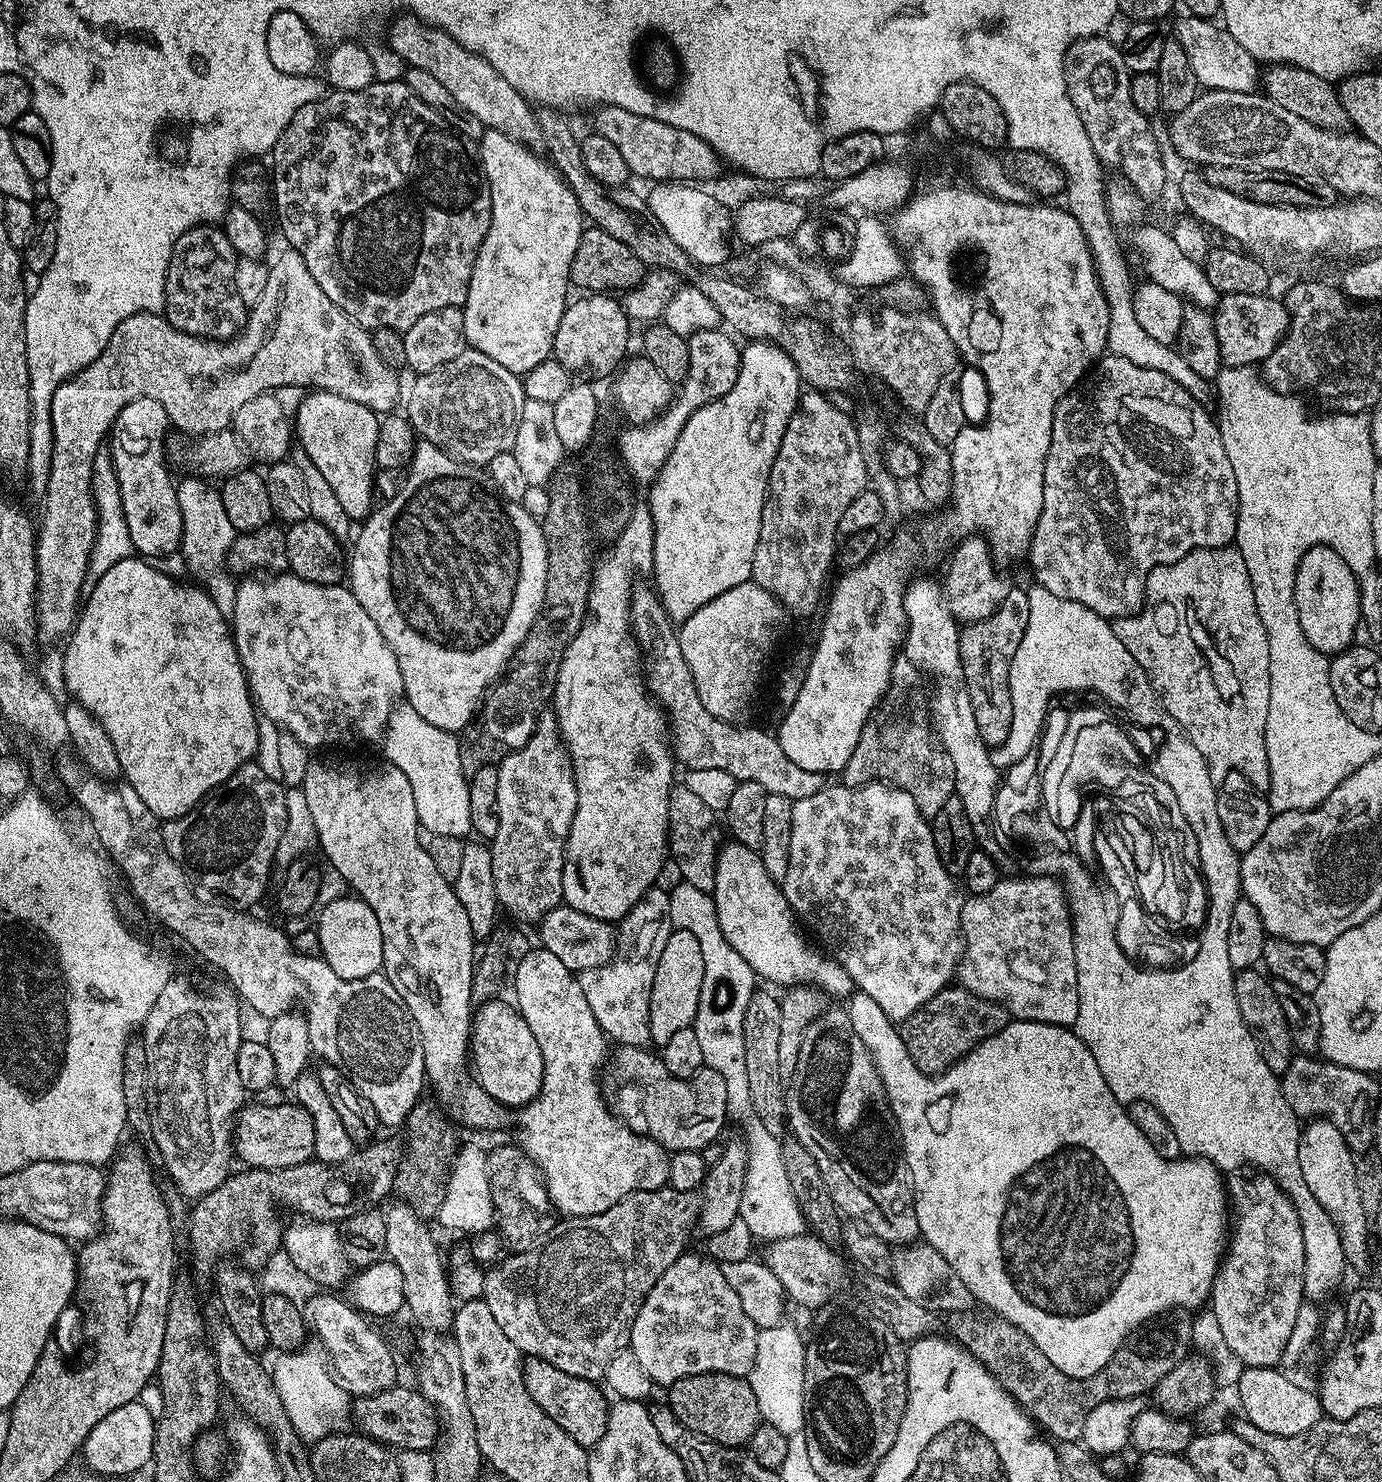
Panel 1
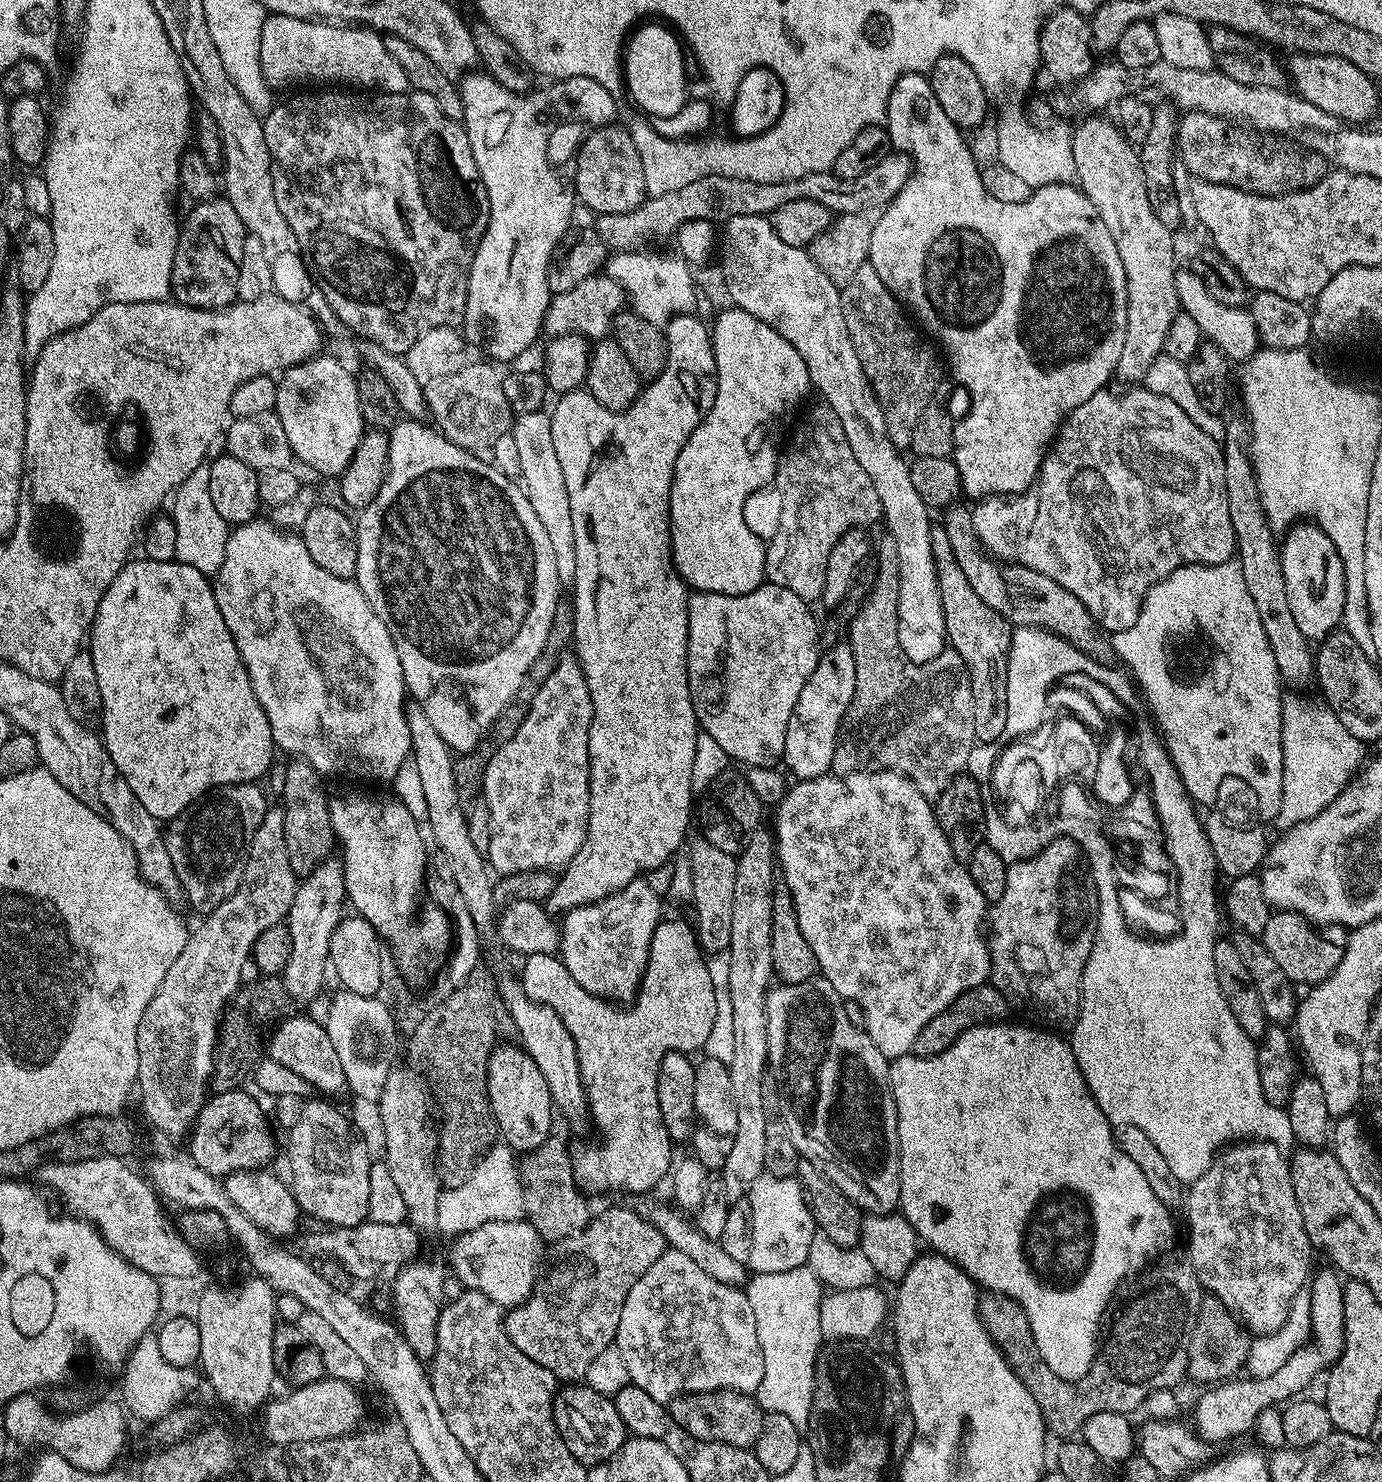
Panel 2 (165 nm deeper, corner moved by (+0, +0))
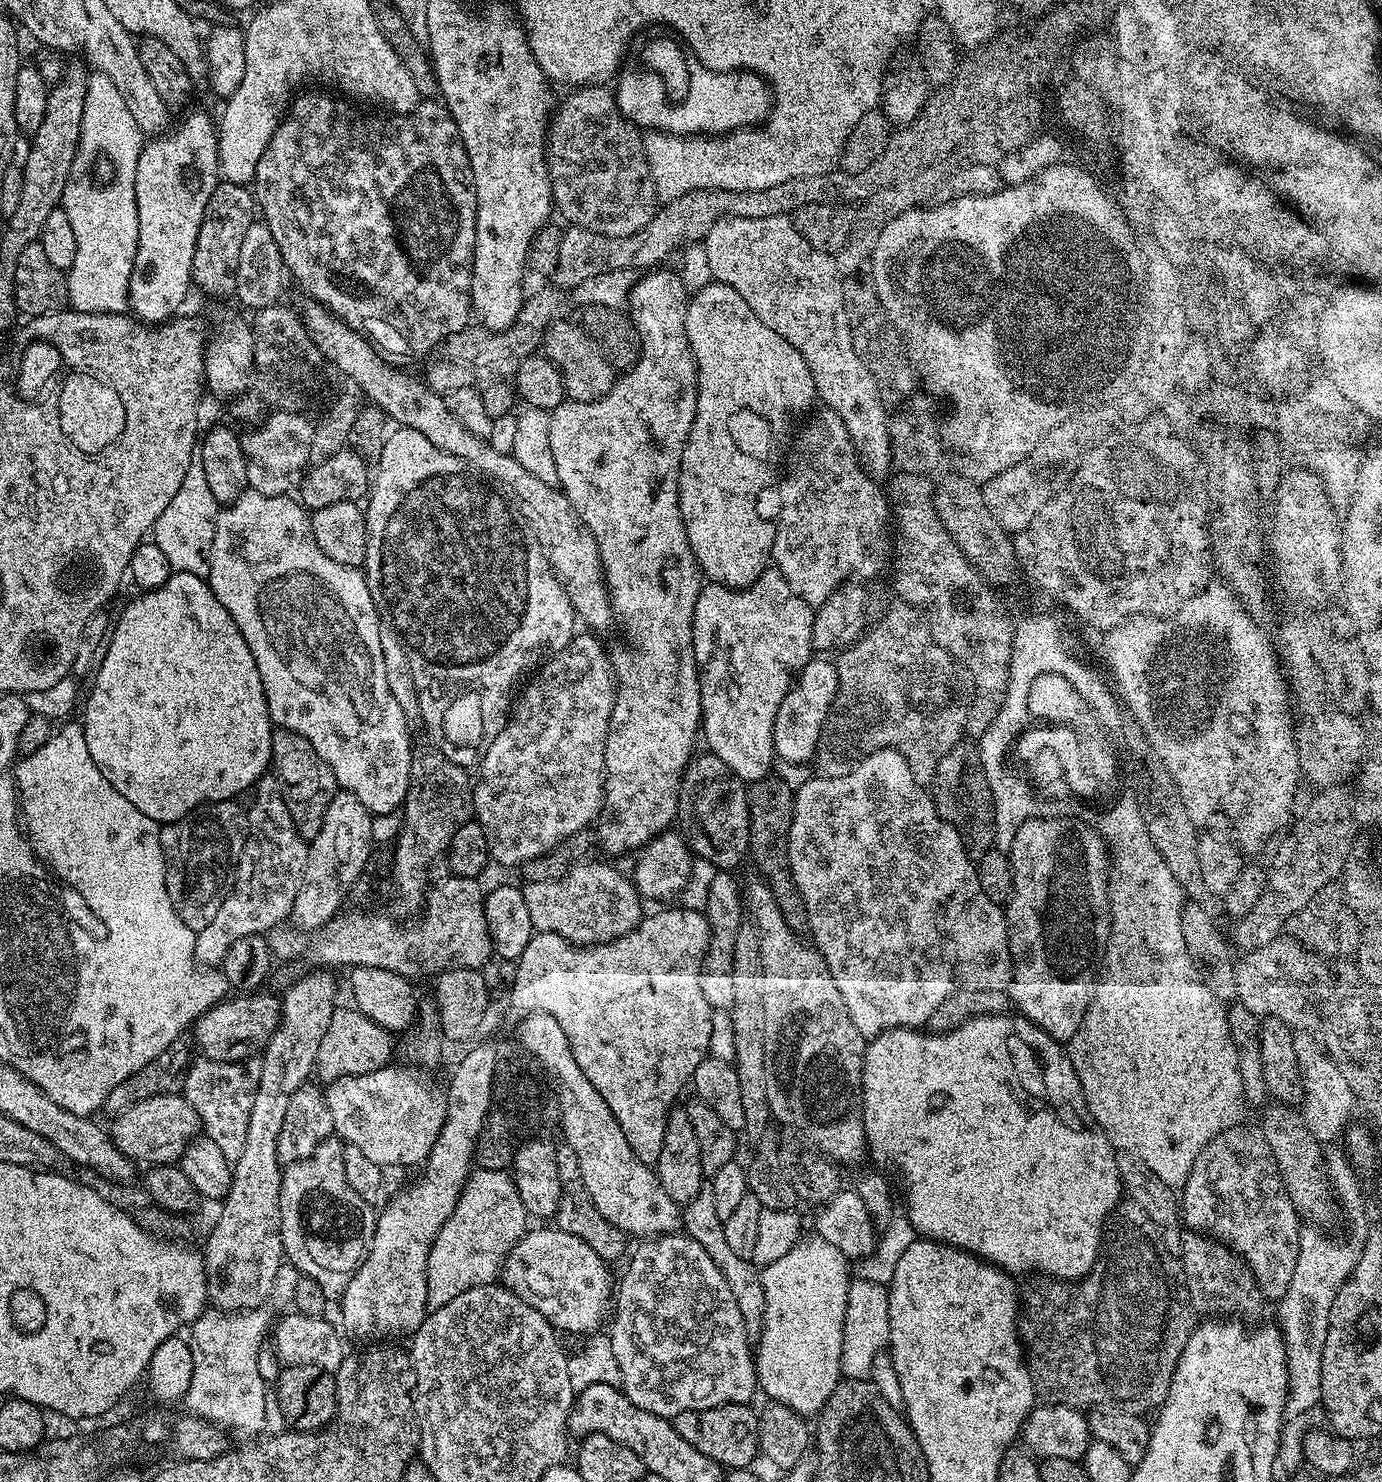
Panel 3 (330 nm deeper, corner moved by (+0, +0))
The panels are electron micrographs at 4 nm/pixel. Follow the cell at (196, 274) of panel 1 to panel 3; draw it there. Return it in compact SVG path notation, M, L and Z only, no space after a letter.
M221 182L216 185L210 202L206 202L206 214L202 230L198 230L198 246L194 246L192 282L208 296L229 296L236 290L238 254L242 254L242 238L254 223L254 192L243 184Z

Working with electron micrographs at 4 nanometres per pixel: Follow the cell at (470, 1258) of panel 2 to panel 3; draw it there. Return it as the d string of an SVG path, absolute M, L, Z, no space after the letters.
M542 1226L540 1230L529 1229L508 1252L501 1269L502 1282L528 1306L551 1321L557 1331L593 1333L599 1329L597 1327L612 1296L609 1265L577 1235L555 1226L544 1227L548 1226Z

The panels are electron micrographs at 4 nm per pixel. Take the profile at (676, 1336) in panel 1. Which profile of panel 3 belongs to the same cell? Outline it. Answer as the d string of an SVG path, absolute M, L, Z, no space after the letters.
M669 1234L667 1236L654 1236L639 1241L636 1253L629 1255L628 1269L620 1280L614 1292L614 1308L616 1304L616 1321L612 1324L610 1339L614 1346L614 1358L618 1358L618 1370L620 1371L619 1387L642 1410L646 1410L655 1416L675 1418L678 1414L690 1410L710 1410L723 1404L748 1404L751 1396L758 1392L758 1377L756 1375L756 1361L754 1359L754 1348L748 1345L750 1329L745 1326L742 1318L742 1310L738 1310L738 1302L734 1302L734 1294L730 1294L730 1286L726 1286L726 1278L722 1278L722 1270L710 1262L710 1254L694 1242L687 1234Z

